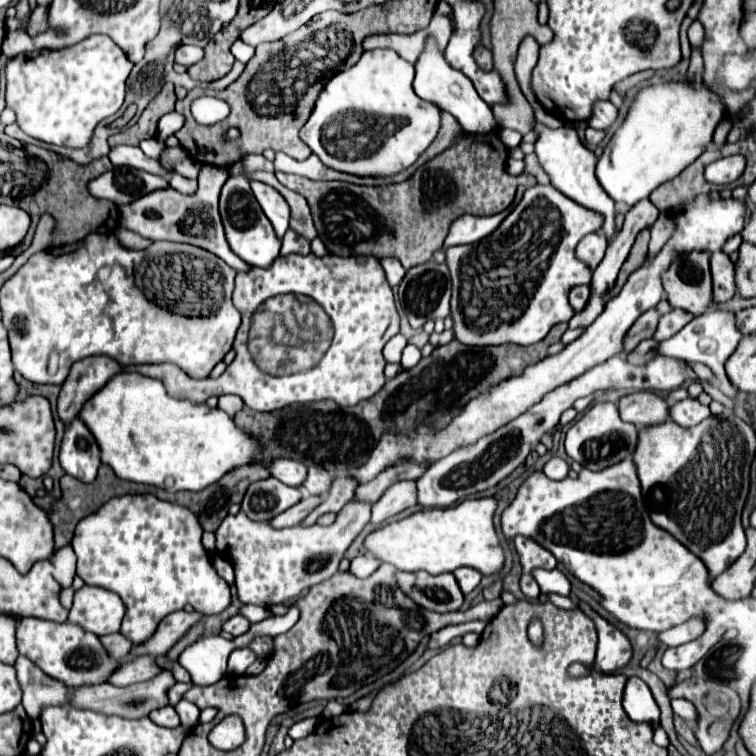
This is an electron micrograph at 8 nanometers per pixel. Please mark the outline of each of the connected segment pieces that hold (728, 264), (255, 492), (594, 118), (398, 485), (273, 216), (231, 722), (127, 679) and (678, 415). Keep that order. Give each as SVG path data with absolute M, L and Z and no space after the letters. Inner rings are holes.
M723 250L711 254L711 276L715 302L725 302L735 296L735 266Z
M269 476L265 480L253 482L243 498L241 510L251 518L251 520L269 520L275 514L281 514L283 510L291 508L303 498L299 488L291 488L277 478Z
M607 100L605 102L595 102L593 112L587 118L587 126L605 130L615 122L615 118L617 118L617 108L611 102L607 102Z
M397 480L393 482L383 496L373 504L373 524L381 524L387 518L403 512L409 506L417 506L417 496L415 496L415 480Z
M251 182L251 190L253 190L259 206L263 208L265 216L271 220L275 234L279 238L283 238L283 234L289 228L289 204L275 188L271 188L263 182Z
M239 716L223 718L209 732L209 742L219 750L233 750L243 742L243 738L245 738L245 730L243 730L243 722Z
M135 656L129 662L123 662L123 666L119 666L111 676L109 682L115 686L129 686L135 682L145 682L151 676L159 674L159 666L155 664L155 660L151 656Z
M685 398L681 402L675 402L671 408L669 408L669 416L673 422L677 422L679 426L687 428L687 426L695 426L699 420L707 418L709 412L709 406L703 406L699 400L695 398Z

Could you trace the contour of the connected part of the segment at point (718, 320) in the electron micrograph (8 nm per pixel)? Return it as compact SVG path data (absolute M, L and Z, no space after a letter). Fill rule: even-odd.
M709 310L697 318L693 318L687 326L683 326L675 336L671 336L669 340L659 344L659 354L663 356L671 356L671 358L679 358L685 362L703 362L711 368L713 376L715 376L715 386L727 394L733 396L735 394L735 386L729 382L727 374L725 374L725 362L727 358L735 352L735 346L739 344L739 340L743 338L743 334L739 334L739 330L735 326L734 313L724 310Z

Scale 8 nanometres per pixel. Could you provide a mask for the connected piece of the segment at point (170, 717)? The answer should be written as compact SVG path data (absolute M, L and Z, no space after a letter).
M165 706L165 708L159 708L159 710L153 710L151 714L149 714L149 718L155 722L155 724L159 724L159 726L169 726L169 728L175 728L175 726L180 725L180 719L175 712L175 708L171 708L171 706Z

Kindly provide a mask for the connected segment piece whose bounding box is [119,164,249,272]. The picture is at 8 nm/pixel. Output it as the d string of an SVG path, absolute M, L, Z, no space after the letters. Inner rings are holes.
M205 164L201 168L201 174L199 174L197 192L181 194L173 188L153 190L145 196L133 200L131 204L125 204L125 206L119 208L121 210L121 226L137 232L137 234L141 234L143 238L149 238L149 240L171 240L171 242L195 244L199 248L213 252L215 256L225 260L231 268L245 272L245 270L249 270L249 264L239 260L239 256L235 256L233 250L227 246L223 226L221 226L221 218L219 218L219 210L217 210L219 192L221 192L221 186L227 180L227 176L229 176L227 168Z

